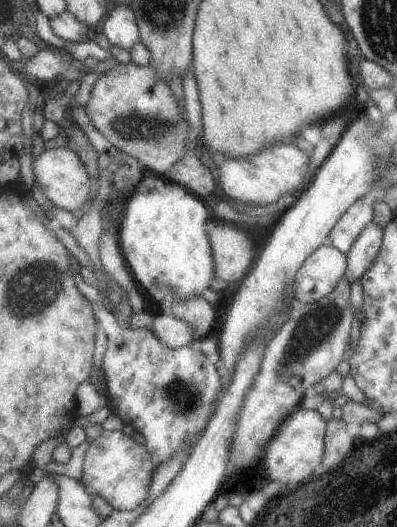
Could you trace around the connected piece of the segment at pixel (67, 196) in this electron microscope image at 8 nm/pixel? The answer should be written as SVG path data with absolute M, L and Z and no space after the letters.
M65 147L52 149L37 148L36 153L32 156L31 171L33 172L35 183L41 189L41 193L47 197L47 201L55 208L73 213L73 211L83 207L91 199L89 197L91 179L87 175L81 159L71 149Z

